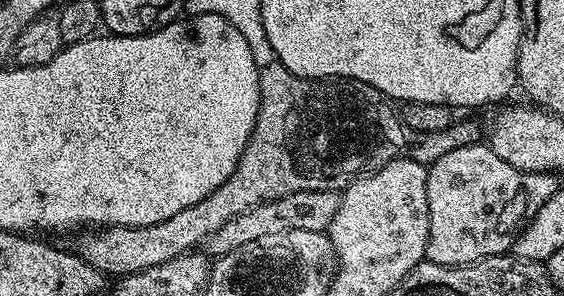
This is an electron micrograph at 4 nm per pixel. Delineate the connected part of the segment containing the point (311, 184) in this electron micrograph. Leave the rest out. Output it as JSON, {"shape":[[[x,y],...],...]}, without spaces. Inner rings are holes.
{"shape":[[[274,60],[270,65],[261,67],[258,83],[260,84],[260,104],[256,124],[252,128],[252,136],[228,180],[220,184],[204,200],[176,212],[176,216],[168,216],[168,220],[148,224],[147,226],[108,226],[97,232],[86,232],[76,246],[76,253],[92,268],[96,268],[104,276],[125,276],[144,272],[144,268],[156,268],[156,264],[164,264],[173,258],[189,254],[205,243],[222,228],[228,220],[256,208],[260,202],[271,202],[280,196],[288,196],[292,192],[308,192],[309,190],[343,191],[351,182],[355,182],[363,174],[370,174],[397,158],[411,158],[421,166],[429,167],[431,162],[440,160],[440,156],[448,156],[456,148],[473,146],[479,141],[480,126],[474,122],[451,121],[444,132],[416,132],[416,128],[408,128],[396,109],[395,103],[387,99],[385,94],[372,88],[372,84],[364,84],[351,78],[301,78],[284,68],[281,62]]]}

